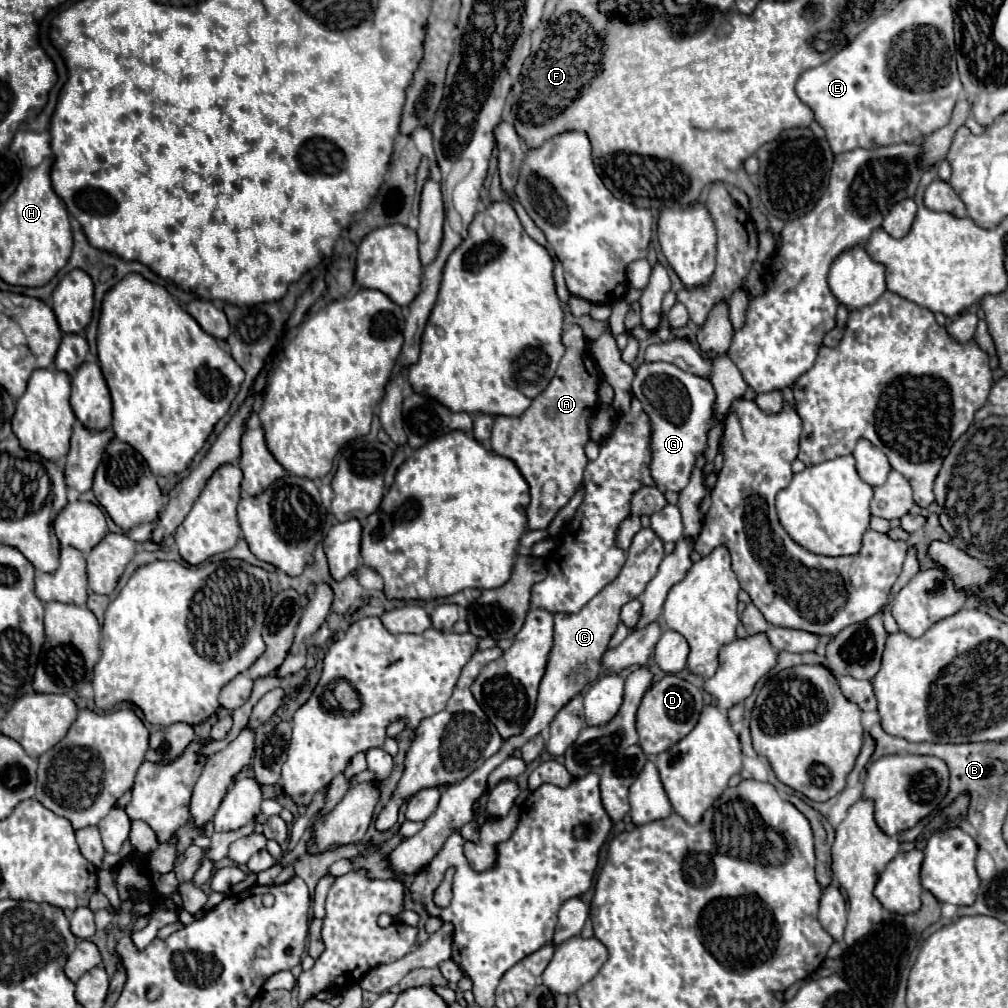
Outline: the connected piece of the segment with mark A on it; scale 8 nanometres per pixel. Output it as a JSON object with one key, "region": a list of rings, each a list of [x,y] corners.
{"region":[[[565,326],[565,354],[549,386],[533,398],[531,406],[517,418],[497,416],[491,430],[491,452],[515,462],[529,484],[531,504],[527,506],[527,528],[547,528],[555,514],[575,494],[587,466],[585,444],[589,440],[589,418],[597,410],[597,366],[585,346],[579,326]]]}

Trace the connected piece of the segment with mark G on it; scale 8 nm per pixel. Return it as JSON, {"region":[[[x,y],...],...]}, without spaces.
{"region":[[[641,362],[635,378],[633,378],[633,394],[641,400],[643,410],[649,414],[651,424],[653,424],[653,434],[651,434],[651,452],[653,452],[653,462],[651,462],[651,474],[657,482],[657,488],[661,492],[681,492],[689,484],[689,476],[695,464],[695,456],[707,448],[707,432],[711,428],[711,416],[713,416],[713,404],[715,404],[715,390],[709,380],[693,376],[677,368],[675,364],[667,362]]]}

